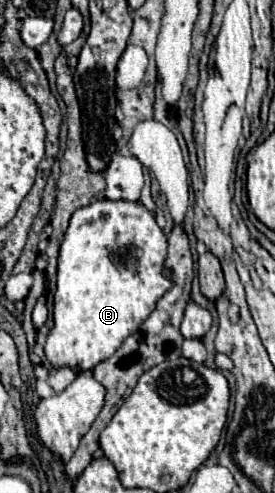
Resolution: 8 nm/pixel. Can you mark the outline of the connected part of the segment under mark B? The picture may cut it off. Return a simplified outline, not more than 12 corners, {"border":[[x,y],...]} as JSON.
{"border":[[140,201],[74,211],[54,367],[110,359],[172,287]]}

